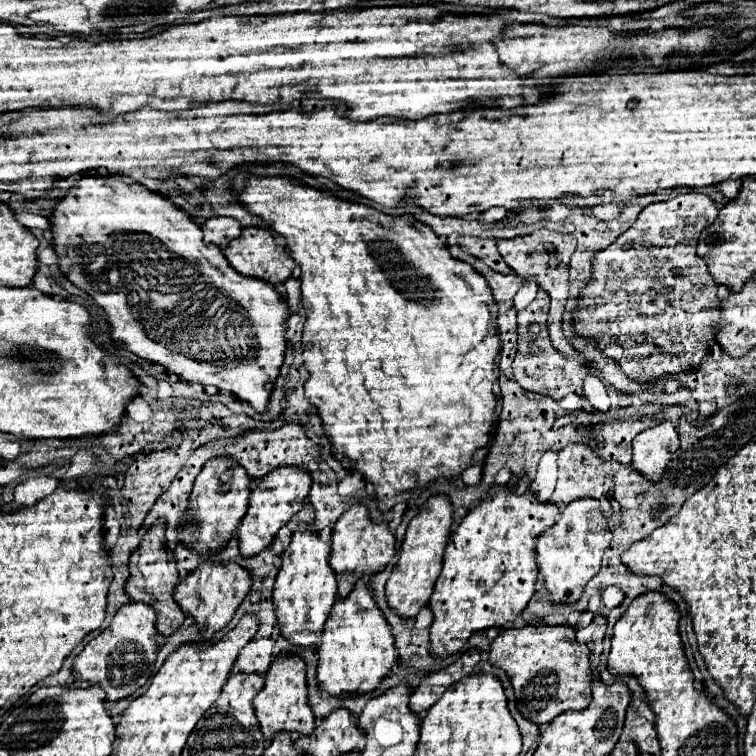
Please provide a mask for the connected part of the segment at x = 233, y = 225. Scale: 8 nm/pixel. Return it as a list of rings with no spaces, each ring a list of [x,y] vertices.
[[[212,217],[204,221],[202,225],[204,241],[210,245],[218,245],[220,249],[226,249],[226,245],[236,239],[242,231],[242,225],[232,217]]]

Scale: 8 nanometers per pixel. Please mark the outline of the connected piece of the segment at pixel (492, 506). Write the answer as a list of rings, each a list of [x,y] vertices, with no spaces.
[[[496,487],[496,495],[488,495],[480,501],[460,523],[458,531],[450,535],[444,567],[434,585],[434,593],[430,597],[430,609],[434,621],[430,625],[430,655],[436,659],[444,659],[448,655],[458,653],[464,643],[476,631],[486,631],[490,627],[510,627],[512,621],[524,611],[530,597],[534,595],[534,585],[538,577],[536,567],[536,539],[556,523],[560,509],[552,503],[540,503],[534,493],[526,487],[524,493],[518,493],[518,487]]]

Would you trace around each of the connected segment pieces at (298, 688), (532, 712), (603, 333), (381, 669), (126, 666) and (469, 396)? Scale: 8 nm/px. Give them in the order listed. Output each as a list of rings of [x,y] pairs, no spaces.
[[[298,655],[278,657],[266,673],[264,689],[254,697],[254,711],[256,711],[258,725],[260,725],[264,739],[270,739],[272,735],[276,735],[280,731],[300,733],[300,735],[312,733],[316,719],[314,719],[314,713],[308,705],[306,695],[308,695],[308,687],[306,687],[306,665],[304,665],[304,661]]]
[[[546,625],[542,631],[538,627],[524,627],[524,629],[504,629],[492,643],[490,647],[490,663],[504,669],[506,675],[510,677],[510,683],[514,687],[516,701],[520,703],[518,709],[520,713],[542,727],[544,723],[550,723],[554,717],[558,717],[564,711],[580,711],[588,707],[590,701],[590,663],[588,663],[590,651],[586,645],[574,641],[574,627],[560,625],[560,627],[550,627]]]
[[[686,193],[674,199],[652,203],[612,245],[592,259],[592,279],[580,291],[578,307],[572,315],[576,335],[588,337],[598,347],[618,345],[618,349],[600,349],[604,357],[614,359],[626,377],[640,383],[654,383],[666,375],[694,371],[716,343],[716,321],[704,319],[704,311],[720,309],[716,283],[708,273],[704,259],[696,255],[696,243],[704,227],[718,217],[718,209],[708,195]]]
[[[358,581],[354,591],[346,599],[334,603],[322,633],[318,647],[318,673],[316,681],[320,689],[332,697],[362,695],[376,691],[380,681],[390,673],[396,661],[392,627],[376,607],[370,589],[364,581]]]
[[[128,603],[120,607],[110,627],[88,641],[84,651],[74,659],[74,687],[100,685],[106,693],[106,701],[120,701],[138,693],[144,685],[148,685],[154,671],[158,653],[156,635],[156,611],[150,605]]]
[[[240,173],[238,179],[234,181],[234,193],[240,195],[242,205],[250,213],[260,215],[270,225],[270,229],[274,229],[278,235],[286,239],[290,257],[302,269],[302,277],[300,277],[302,303],[308,315],[304,325],[304,335],[302,335],[302,347],[304,347],[302,357],[304,357],[306,369],[310,371],[310,377],[306,381],[306,399],[318,409],[318,415],[324,425],[324,433],[332,443],[334,457],[338,461],[348,461],[352,469],[356,469],[364,477],[366,483],[372,483],[374,497],[382,513],[390,511],[396,503],[400,503],[404,499],[402,497],[404,493],[422,489],[438,477],[458,479],[460,473],[470,465],[470,459],[474,457],[474,453],[490,445],[494,435],[494,423],[496,423],[494,383],[498,379],[496,357],[502,349],[502,341],[498,337],[498,325],[496,325],[498,307],[486,279],[480,273],[476,273],[468,263],[454,259],[448,247],[440,243],[436,233],[428,229],[428,225],[418,223],[412,215],[402,215],[402,217],[384,215],[366,205],[340,201],[332,197],[328,191],[302,187],[288,177],[252,177],[248,173]]]

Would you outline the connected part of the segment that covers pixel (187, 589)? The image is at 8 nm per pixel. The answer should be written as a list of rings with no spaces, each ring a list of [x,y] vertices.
[[[206,561],[194,573],[190,573],[184,581],[178,583],[178,587],[174,591],[174,601],[182,607],[182,611],[188,611],[188,615],[194,617],[202,639],[210,641],[216,631],[220,631],[222,627],[226,627],[230,623],[236,609],[248,595],[250,585],[252,585],[252,579],[246,569],[242,569],[234,563],[210,565]]]

